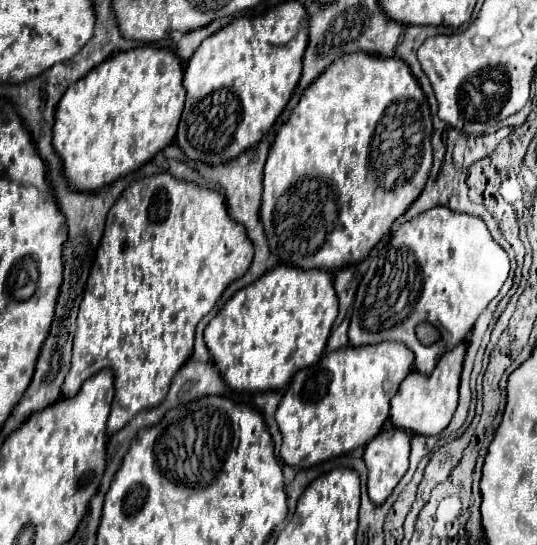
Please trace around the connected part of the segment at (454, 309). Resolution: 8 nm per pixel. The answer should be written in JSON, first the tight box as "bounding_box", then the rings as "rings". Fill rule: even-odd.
{"bounding_box":[349,206,509,374],"rings":[[[437,206],[421,216],[405,222],[389,240],[383,254],[375,256],[359,282],[355,308],[351,314],[351,330],[349,340],[353,346],[363,344],[379,344],[379,342],[405,342],[417,356],[415,368],[421,374],[431,374],[437,360],[443,352],[451,350],[451,346],[463,342],[471,332],[479,314],[487,308],[487,304],[499,294],[509,274],[509,258],[507,252],[493,242],[487,226],[481,218],[471,214],[459,214],[445,206]],[[421,322],[429,322],[439,330],[439,340],[431,346],[425,346],[417,340],[415,328]]]}

